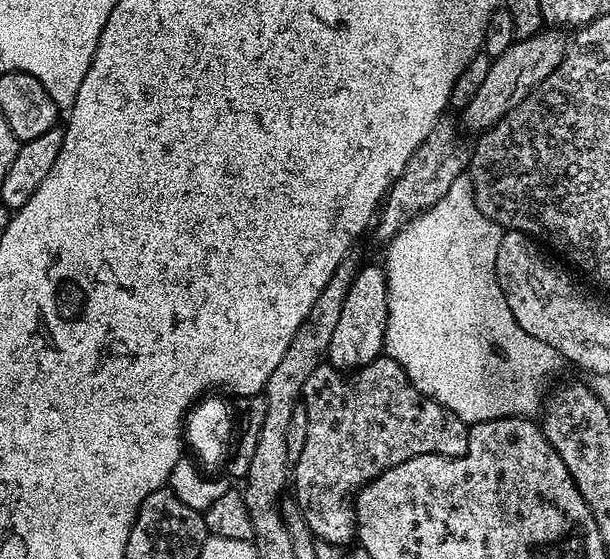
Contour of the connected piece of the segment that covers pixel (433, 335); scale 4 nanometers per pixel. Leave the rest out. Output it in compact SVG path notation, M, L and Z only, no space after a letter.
M461 177L452 181L448 193L415 216L385 248L384 270L388 281L385 354L402 366L421 395L444 405L444 409L456 413L467 425L489 419L537 416L544 407L542 390L546 378L560 364L558 351L520 329L516 317L512 317L512 309L508 309L496 277L496 253L503 234L503 228L480 213L469 178Z

